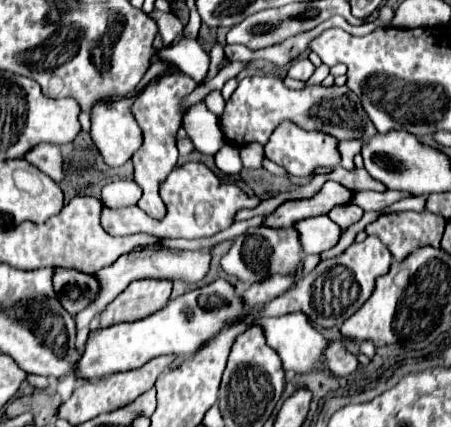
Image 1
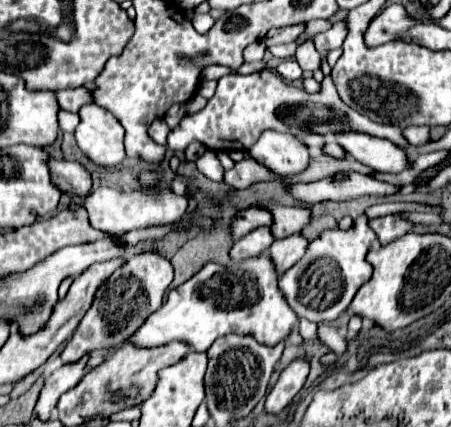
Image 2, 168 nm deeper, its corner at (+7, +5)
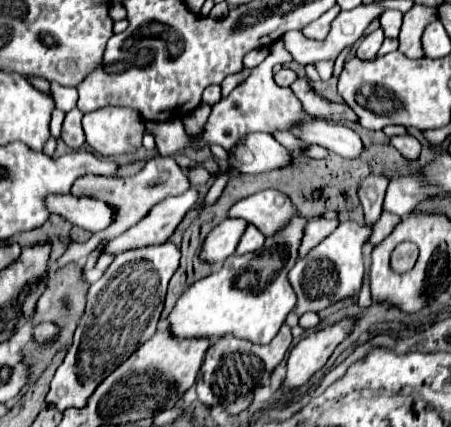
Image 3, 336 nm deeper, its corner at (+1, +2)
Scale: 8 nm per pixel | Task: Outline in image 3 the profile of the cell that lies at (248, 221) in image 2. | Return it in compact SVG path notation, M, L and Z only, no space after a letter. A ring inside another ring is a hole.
M224 219L204 241L202 259L210 263L222 263L236 251L236 245L246 231L246 221L242 219Z

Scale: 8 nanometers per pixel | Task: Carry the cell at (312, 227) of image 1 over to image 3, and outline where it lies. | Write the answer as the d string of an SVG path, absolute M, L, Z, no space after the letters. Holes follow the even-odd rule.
M268 189L254 193L236 205L232 205L228 217L242 217L248 223L256 225L266 237L278 233L278 229L286 227L298 215L294 203L280 191Z

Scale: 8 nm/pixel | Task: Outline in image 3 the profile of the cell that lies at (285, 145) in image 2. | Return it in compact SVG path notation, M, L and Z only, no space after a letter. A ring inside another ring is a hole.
M268 133L246 135L230 151L230 163L238 167L238 171L254 175L288 167L292 159L292 153Z

